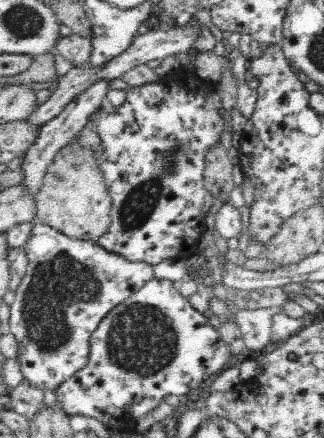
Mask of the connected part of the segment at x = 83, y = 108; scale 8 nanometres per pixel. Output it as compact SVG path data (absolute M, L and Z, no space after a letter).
M97 82L97 84L93 84L93 86L87 88L81 96L77 96L77 98L69 102L58 116L55 116L55 118L41 128L37 140L27 149L26 158L21 167L25 172L23 184L31 189L33 195L36 196L39 193L40 187L43 185L43 174L45 174L45 170L47 170L54 161L55 155L65 145L68 145L73 139L79 136L79 132L88 124L89 120L91 120L91 116L98 112L102 103L105 103L108 94L107 85L108 82Z

